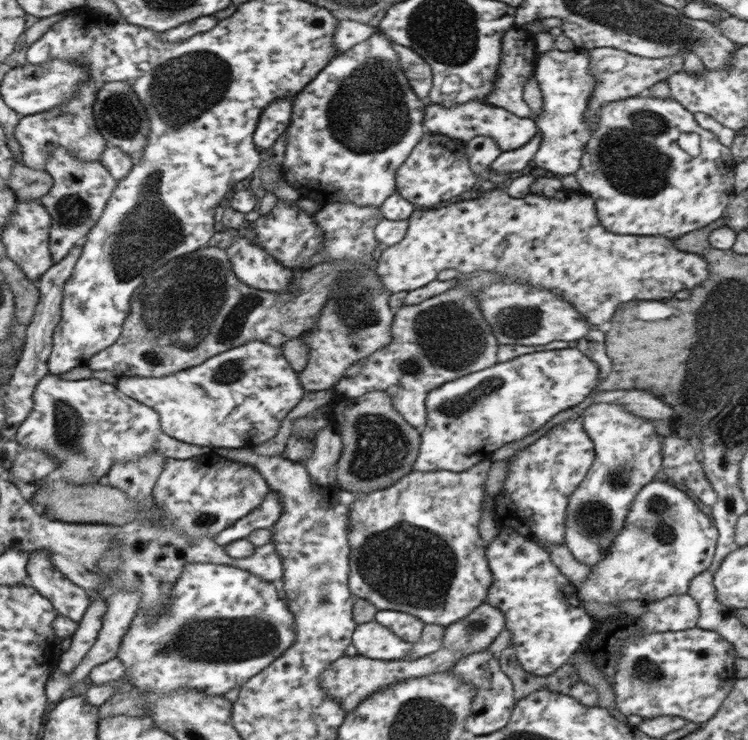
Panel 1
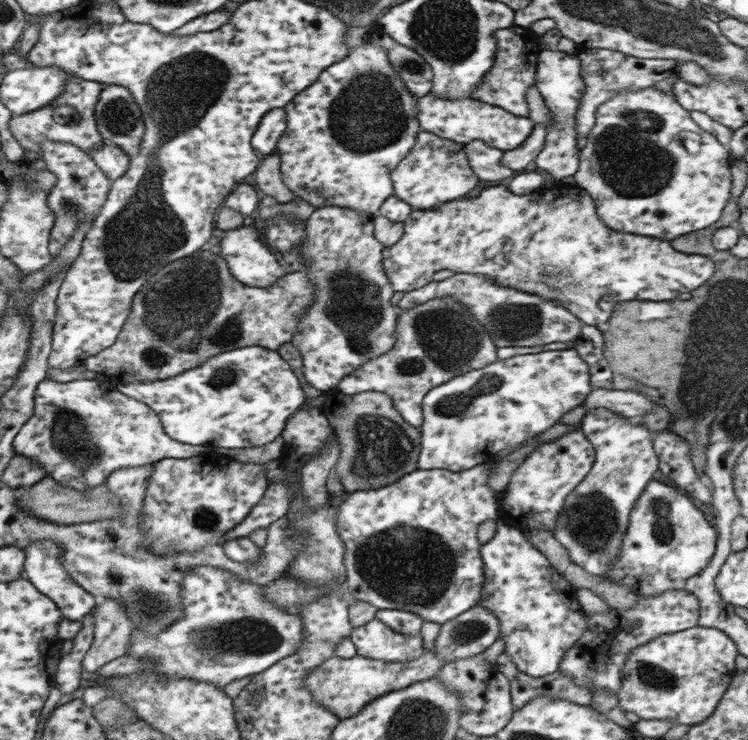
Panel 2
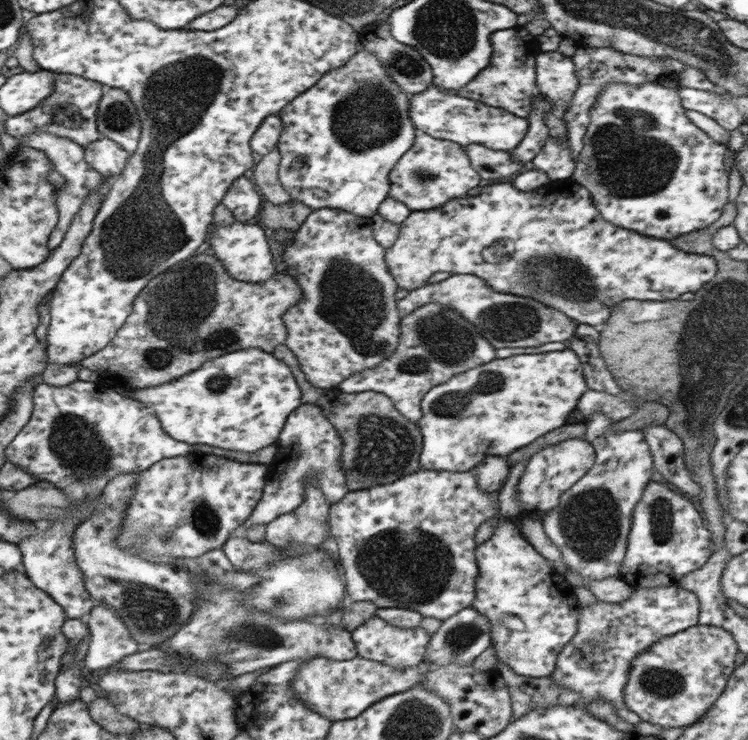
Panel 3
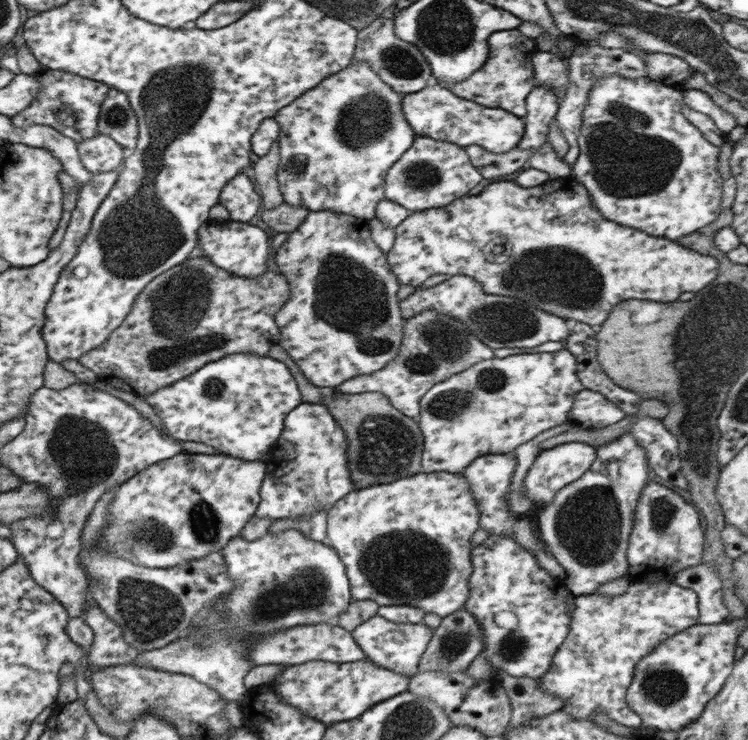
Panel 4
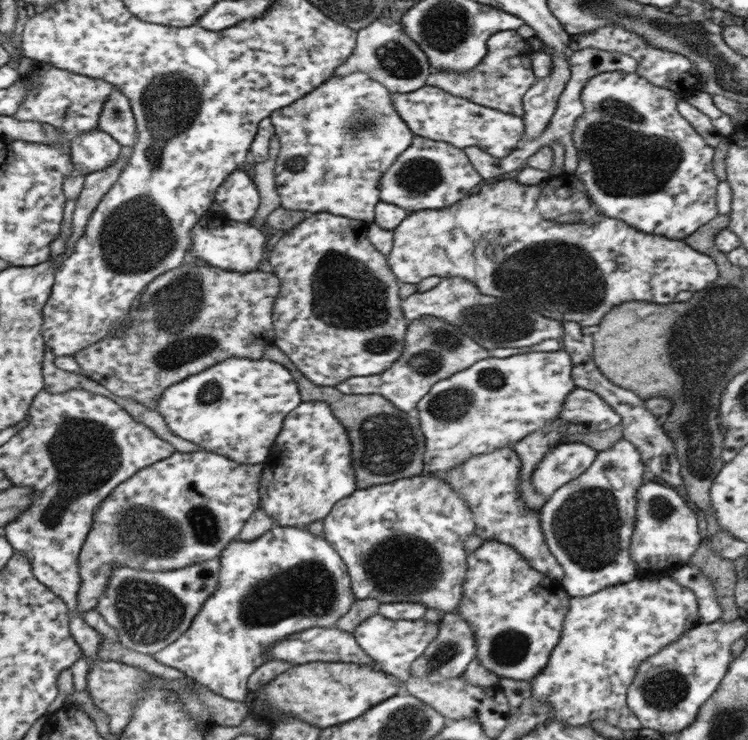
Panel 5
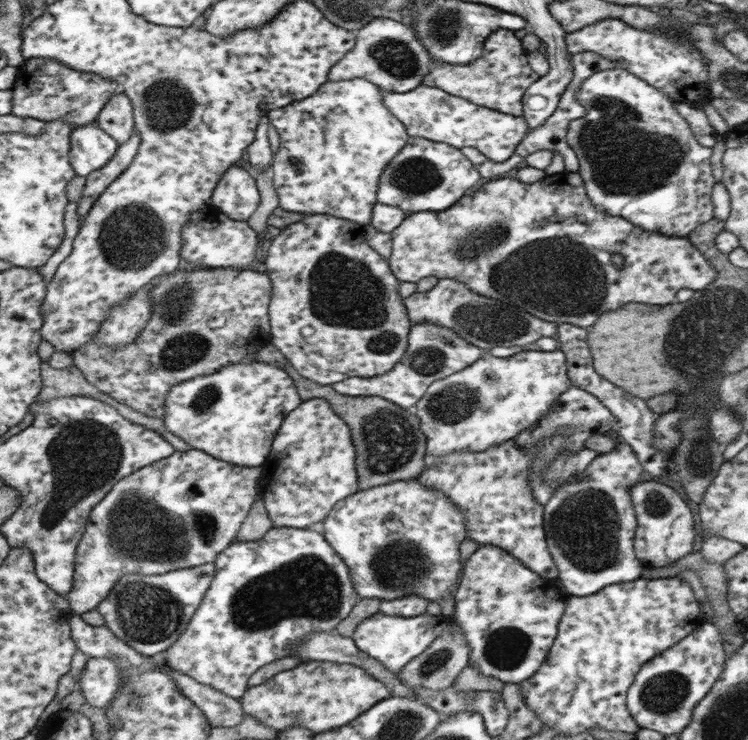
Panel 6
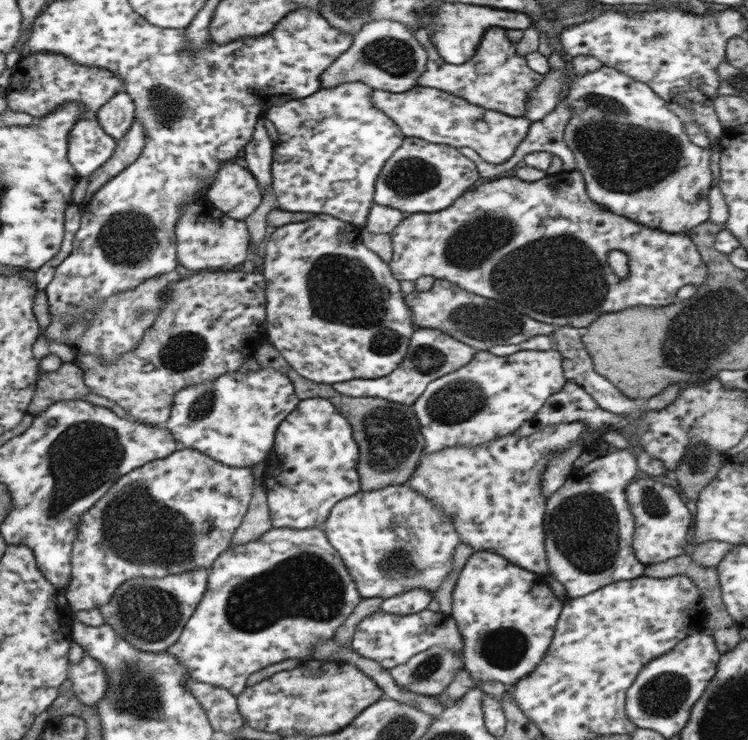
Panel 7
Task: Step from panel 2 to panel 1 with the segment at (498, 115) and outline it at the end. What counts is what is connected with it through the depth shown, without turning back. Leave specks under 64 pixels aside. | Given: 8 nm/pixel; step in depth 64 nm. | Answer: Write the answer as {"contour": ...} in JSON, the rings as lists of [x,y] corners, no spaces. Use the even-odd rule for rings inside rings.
{"contour":[[[473,100],[449,108],[427,103],[424,108],[422,125],[426,132],[441,134],[447,138],[462,141],[464,144],[474,136],[486,136],[492,138],[503,151],[520,149],[538,131],[529,117],[519,118],[505,109],[473,102]]]}

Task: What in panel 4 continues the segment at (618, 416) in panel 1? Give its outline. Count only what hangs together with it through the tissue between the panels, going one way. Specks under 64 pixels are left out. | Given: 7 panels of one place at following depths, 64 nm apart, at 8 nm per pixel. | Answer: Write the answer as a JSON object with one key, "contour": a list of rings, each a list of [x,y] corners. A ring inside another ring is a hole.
{"contour":[[[627,432],[613,441],[599,445],[595,454],[591,467],[579,479],[560,488],[555,493],[553,502],[541,508],[537,519],[539,537],[559,567],[563,568],[566,590],[575,596],[591,594],[604,582],[626,578],[626,548],[633,524],[632,512],[635,511],[642,488],[648,482],[647,473],[650,471],[645,449],[639,447],[635,437]]]}

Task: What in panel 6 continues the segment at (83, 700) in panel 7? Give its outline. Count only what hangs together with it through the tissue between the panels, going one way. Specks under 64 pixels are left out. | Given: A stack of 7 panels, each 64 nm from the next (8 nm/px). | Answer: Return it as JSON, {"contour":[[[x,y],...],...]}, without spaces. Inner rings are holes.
{"contour":[[[88,657],[79,672],[76,688],[87,704],[107,710],[123,677],[111,660]]]}

